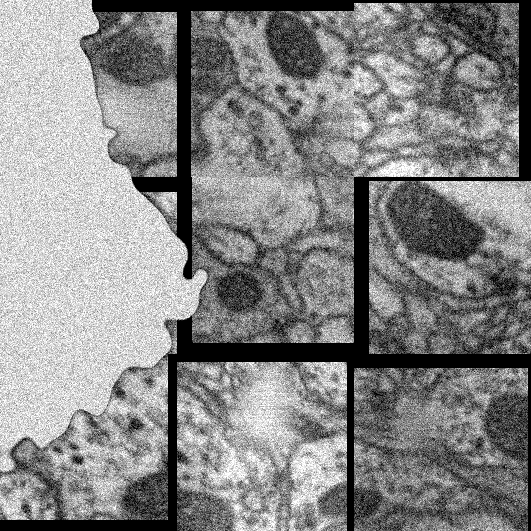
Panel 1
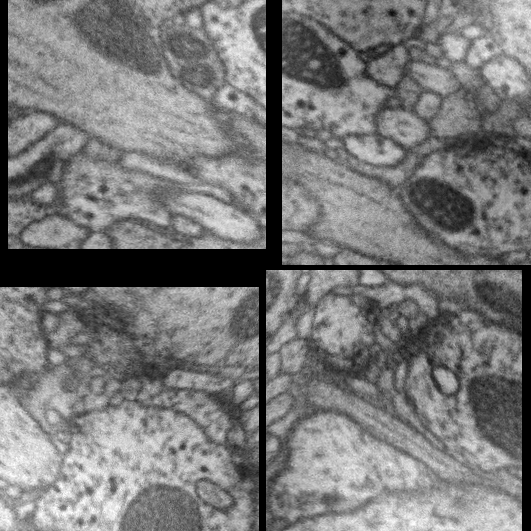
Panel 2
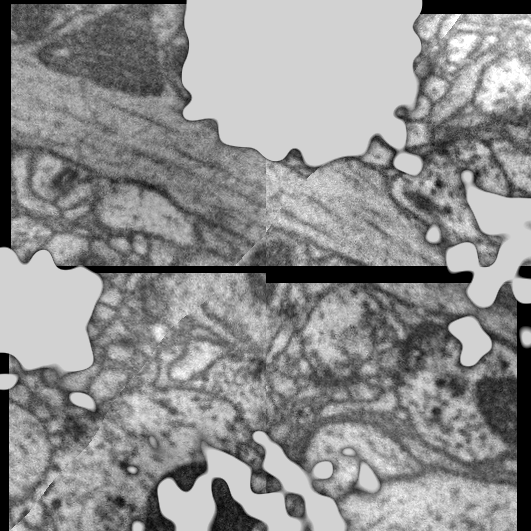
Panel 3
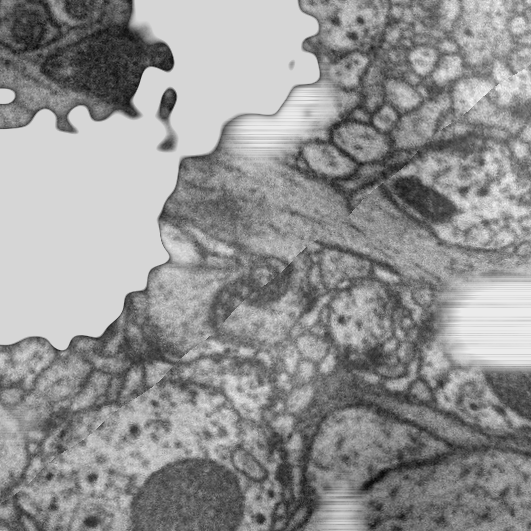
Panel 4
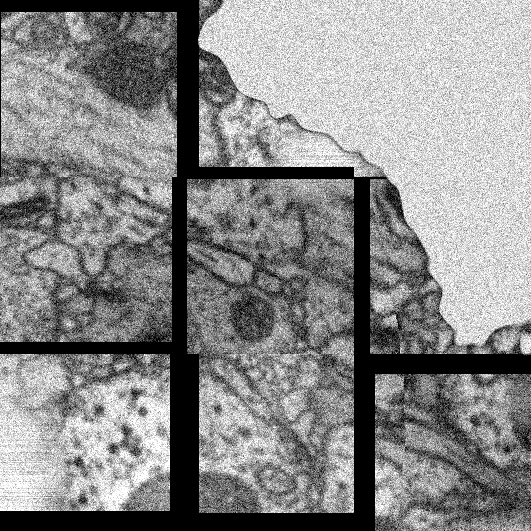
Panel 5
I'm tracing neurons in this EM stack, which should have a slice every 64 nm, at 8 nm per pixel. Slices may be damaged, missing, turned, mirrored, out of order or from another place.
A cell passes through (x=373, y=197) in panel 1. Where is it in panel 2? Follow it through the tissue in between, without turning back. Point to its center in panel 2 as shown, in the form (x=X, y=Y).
(x=393, y=176)

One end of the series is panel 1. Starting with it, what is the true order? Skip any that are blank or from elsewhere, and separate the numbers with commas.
1, 5, 2, 4, 3

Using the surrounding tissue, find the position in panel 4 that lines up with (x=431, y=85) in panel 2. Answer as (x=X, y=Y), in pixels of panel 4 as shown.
(x=389, y=97)

